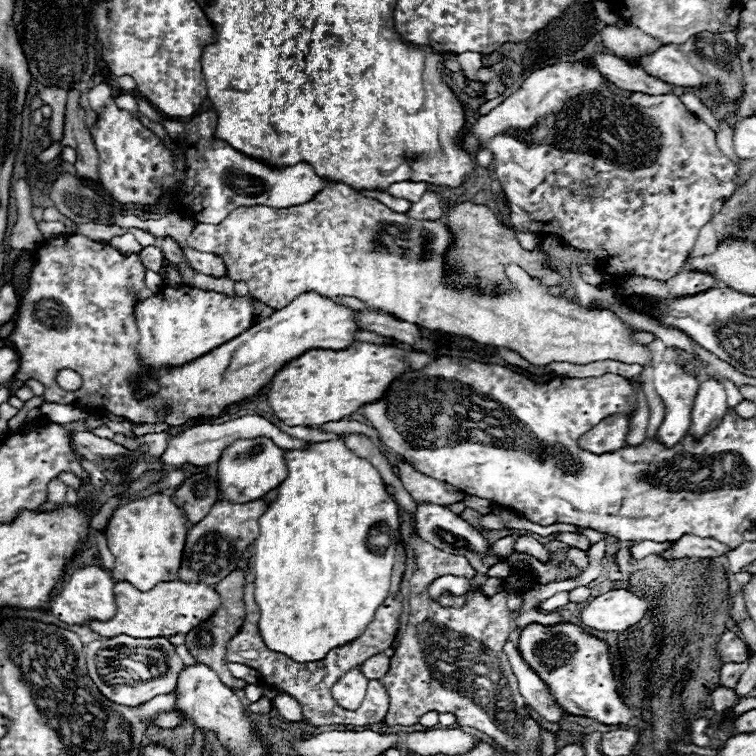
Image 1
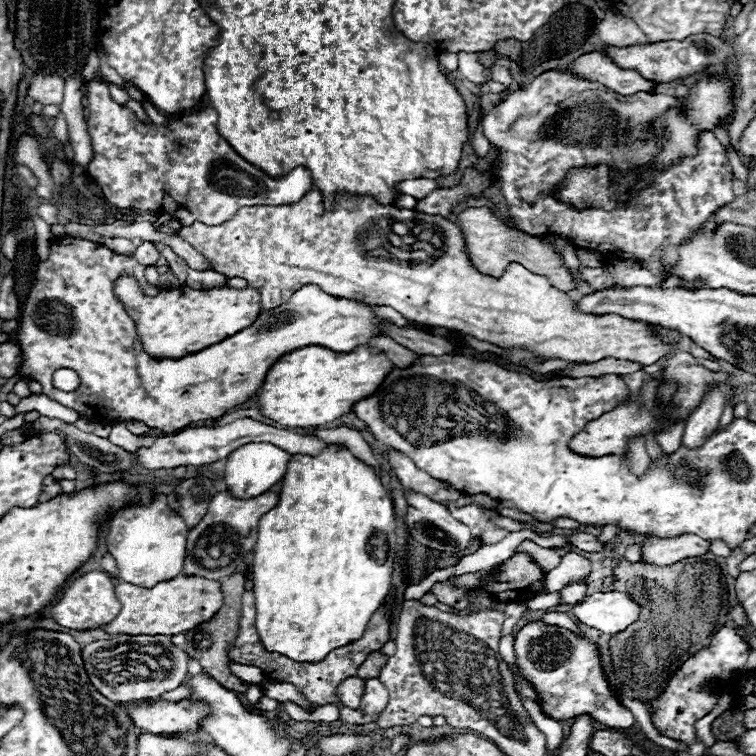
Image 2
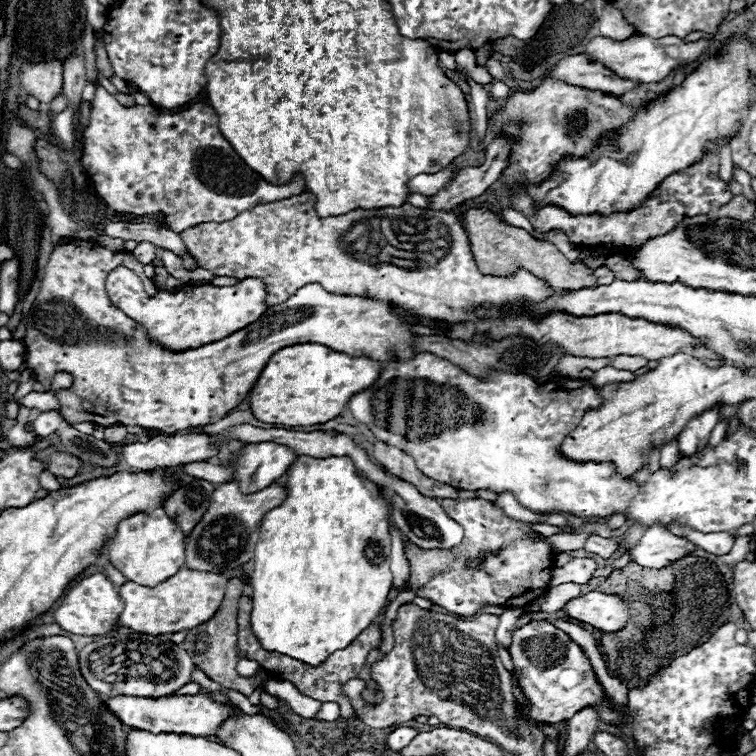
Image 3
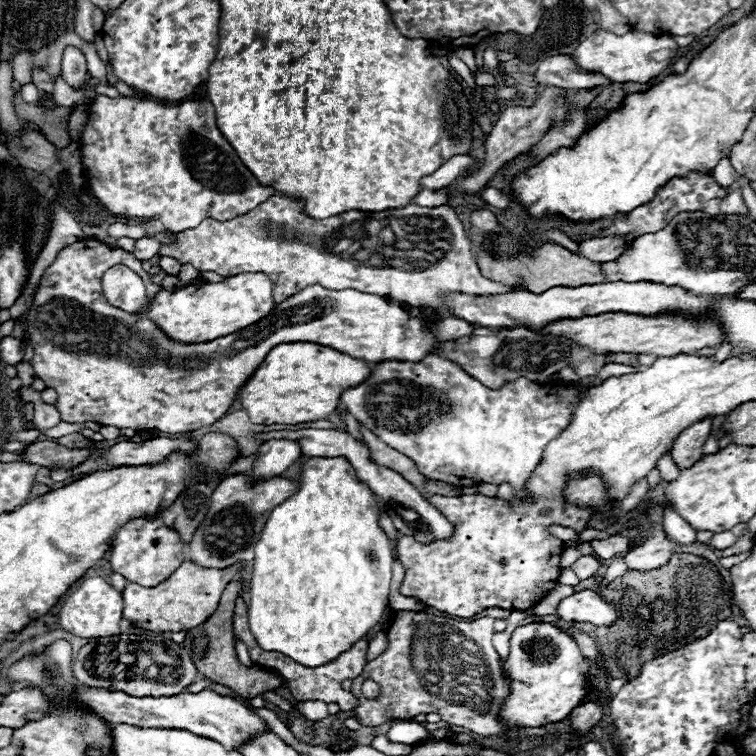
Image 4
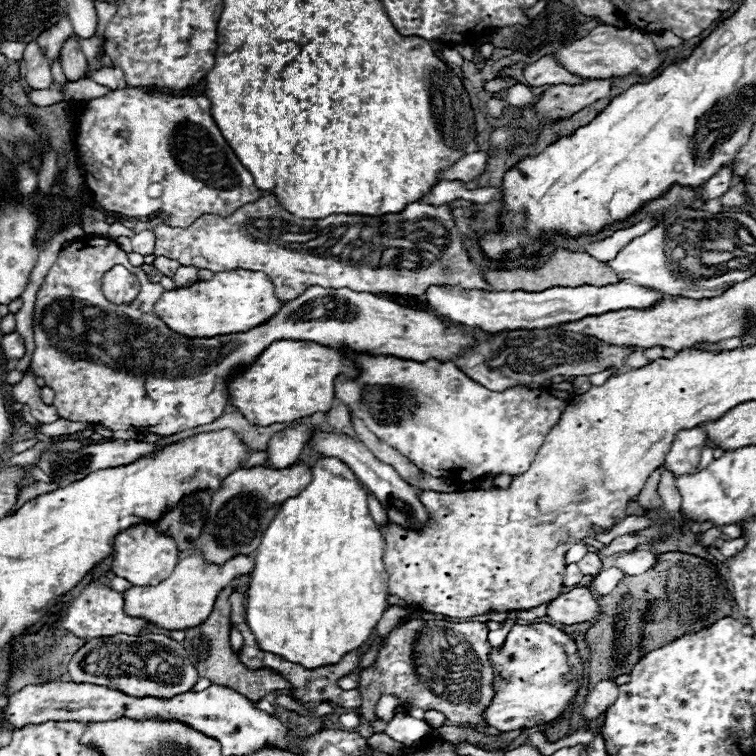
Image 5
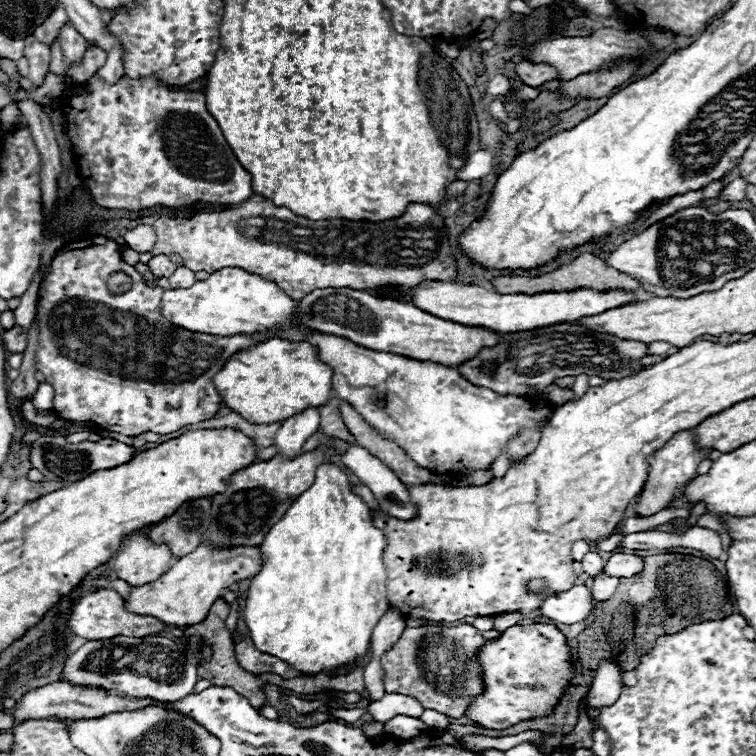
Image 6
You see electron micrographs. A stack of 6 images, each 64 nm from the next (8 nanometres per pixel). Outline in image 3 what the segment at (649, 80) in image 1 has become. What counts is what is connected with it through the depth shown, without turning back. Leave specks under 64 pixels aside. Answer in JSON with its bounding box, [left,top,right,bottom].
[550,54,640,96]

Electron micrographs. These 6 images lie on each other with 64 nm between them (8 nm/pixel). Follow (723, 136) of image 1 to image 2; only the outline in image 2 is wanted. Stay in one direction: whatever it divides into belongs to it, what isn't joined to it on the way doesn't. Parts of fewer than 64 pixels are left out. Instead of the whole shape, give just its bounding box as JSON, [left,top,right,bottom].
[726,146,748,182]

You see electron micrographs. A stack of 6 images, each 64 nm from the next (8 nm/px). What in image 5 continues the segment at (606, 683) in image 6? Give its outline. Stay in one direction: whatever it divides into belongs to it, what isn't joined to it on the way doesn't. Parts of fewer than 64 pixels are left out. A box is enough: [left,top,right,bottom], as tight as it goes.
[578,680,618,722]

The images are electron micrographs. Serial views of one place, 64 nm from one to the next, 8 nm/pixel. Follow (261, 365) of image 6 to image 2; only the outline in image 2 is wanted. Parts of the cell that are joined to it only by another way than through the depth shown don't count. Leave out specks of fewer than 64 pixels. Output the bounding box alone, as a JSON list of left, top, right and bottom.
[258,346,394,426]

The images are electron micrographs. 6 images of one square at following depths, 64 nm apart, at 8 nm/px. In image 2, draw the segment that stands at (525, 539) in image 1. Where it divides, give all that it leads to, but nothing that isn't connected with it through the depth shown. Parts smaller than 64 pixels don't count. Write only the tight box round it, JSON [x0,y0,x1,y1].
[518,540,560,572]

